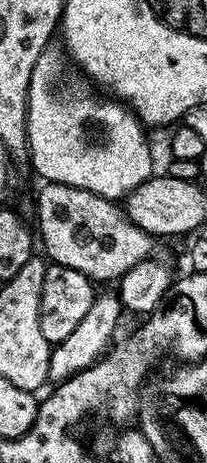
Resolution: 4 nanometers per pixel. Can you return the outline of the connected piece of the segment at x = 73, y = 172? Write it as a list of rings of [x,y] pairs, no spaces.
[[[56,48],[44,49],[30,78],[26,113],[30,164],[36,167],[41,181],[78,186],[107,200],[119,201],[154,174],[152,148],[144,137],[145,125],[131,108],[115,98],[97,94],[83,79],[60,84],[66,56]]]

